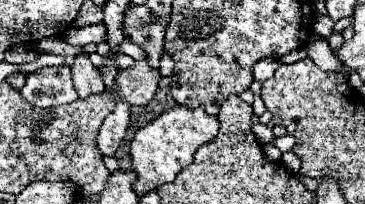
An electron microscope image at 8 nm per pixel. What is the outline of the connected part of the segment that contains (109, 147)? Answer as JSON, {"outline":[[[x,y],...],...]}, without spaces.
{"outline":[[[119,101],[119,105],[103,121],[101,131],[99,131],[99,149],[101,149],[103,155],[113,155],[117,151],[117,147],[121,145],[121,141],[123,141],[123,137],[127,133],[129,121],[131,121],[129,107]]]}

